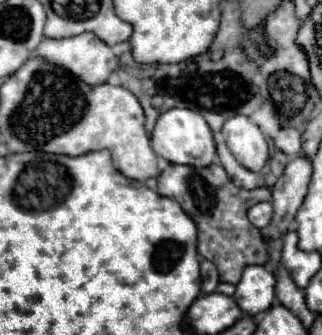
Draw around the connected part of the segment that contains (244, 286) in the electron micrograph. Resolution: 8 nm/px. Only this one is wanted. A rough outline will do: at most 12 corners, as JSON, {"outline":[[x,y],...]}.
{"outline":[[262,265],[244,269],[234,299],[244,313],[272,307],[274,275]]}

